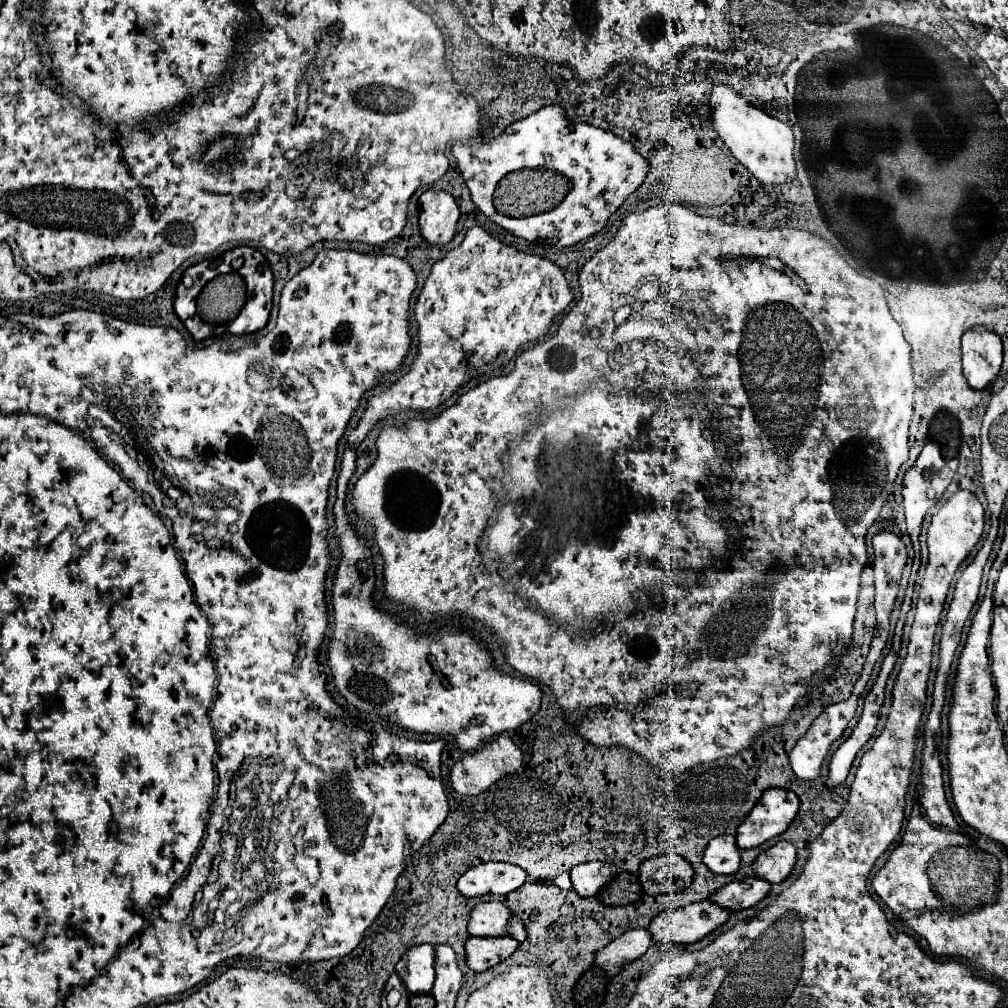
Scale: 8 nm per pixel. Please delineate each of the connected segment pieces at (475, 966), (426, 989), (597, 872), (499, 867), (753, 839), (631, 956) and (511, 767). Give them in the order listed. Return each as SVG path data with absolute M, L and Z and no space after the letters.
M511 936L505 938L469 938L465 944L467 952L467 966L473 972L485 972L493 968L495 964L507 960L515 950L519 942Z
M413 946L395 970L411 994L429 994L435 982L435 946Z
M585 862L571 868L573 890L583 898L597 896L619 870L609 862Z
M485 862L469 868L457 882L465 898L479 898L485 894L503 896L525 884L527 872L507 862Z
M769 788L737 828L737 846L755 848L783 834L799 810L799 798L791 790Z
M647 928L629 930L615 938L609 946L605 946L601 954L597 954L597 966L601 966L609 976L615 976L621 972L623 966L643 956L651 944L653 938Z
M499 736L451 768L451 788L459 794L477 796L499 778L515 772L521 760L521 750L507 736Z

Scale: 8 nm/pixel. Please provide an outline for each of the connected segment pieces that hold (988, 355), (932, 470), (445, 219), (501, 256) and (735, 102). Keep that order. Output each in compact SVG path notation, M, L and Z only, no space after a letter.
M973 328L963 334L963 374L973 390L985 390L1001 370L1001 338L987 328Z
M929 442L925 444L925 448L921 450L917 462L913 464L913 468L909 468L903 476L903 506L905 506L905 518L907 518L907 532L909 532L909 538L913 542L913 548L919 548L919 532L921 532L921 522L923 522L923 516L927 514L927 510L937 504L945 492L945 488L949 484L939 484L939 482L951 482L953 478L953 470L957 470L957 462L949 462L945 464L945 470L941 468L941 460L939 460L939 446Z
M429 188L419 198L421 214L419 214L419 226L421 236L431 244L447 244L455 236L455 226L461 216L461 210L455 202L455 198L437 188Z
M473 226L467 230L465 240L455 250L447 252L441 260L437 260L431 268L431 274L425 280L423 290L419 292L415 304L415 322L417 322L417 356L405 376L401 376L393 386L381 390L379 394L367 400L367 408L349 434L349 444L359 446L359 442L369 434L369 430L377 424L379 418L393 416L397 410L429 410L447 400L459 386L463 386L471 372L485 364L509 364L515 356L517 348L525 342L537 340L539 336L549 332L553 318L563 312L573 294L559 266L553 262L519 252L511 246L503 246L499 240L489 236L481 226Z
M715 86L709 98L711 116L717 134L733 152L733 156L763 184L789 184L797 178L795 160L793 160L793 130L765 114L759 108L753 108L743 96L733 92L729 86Z

